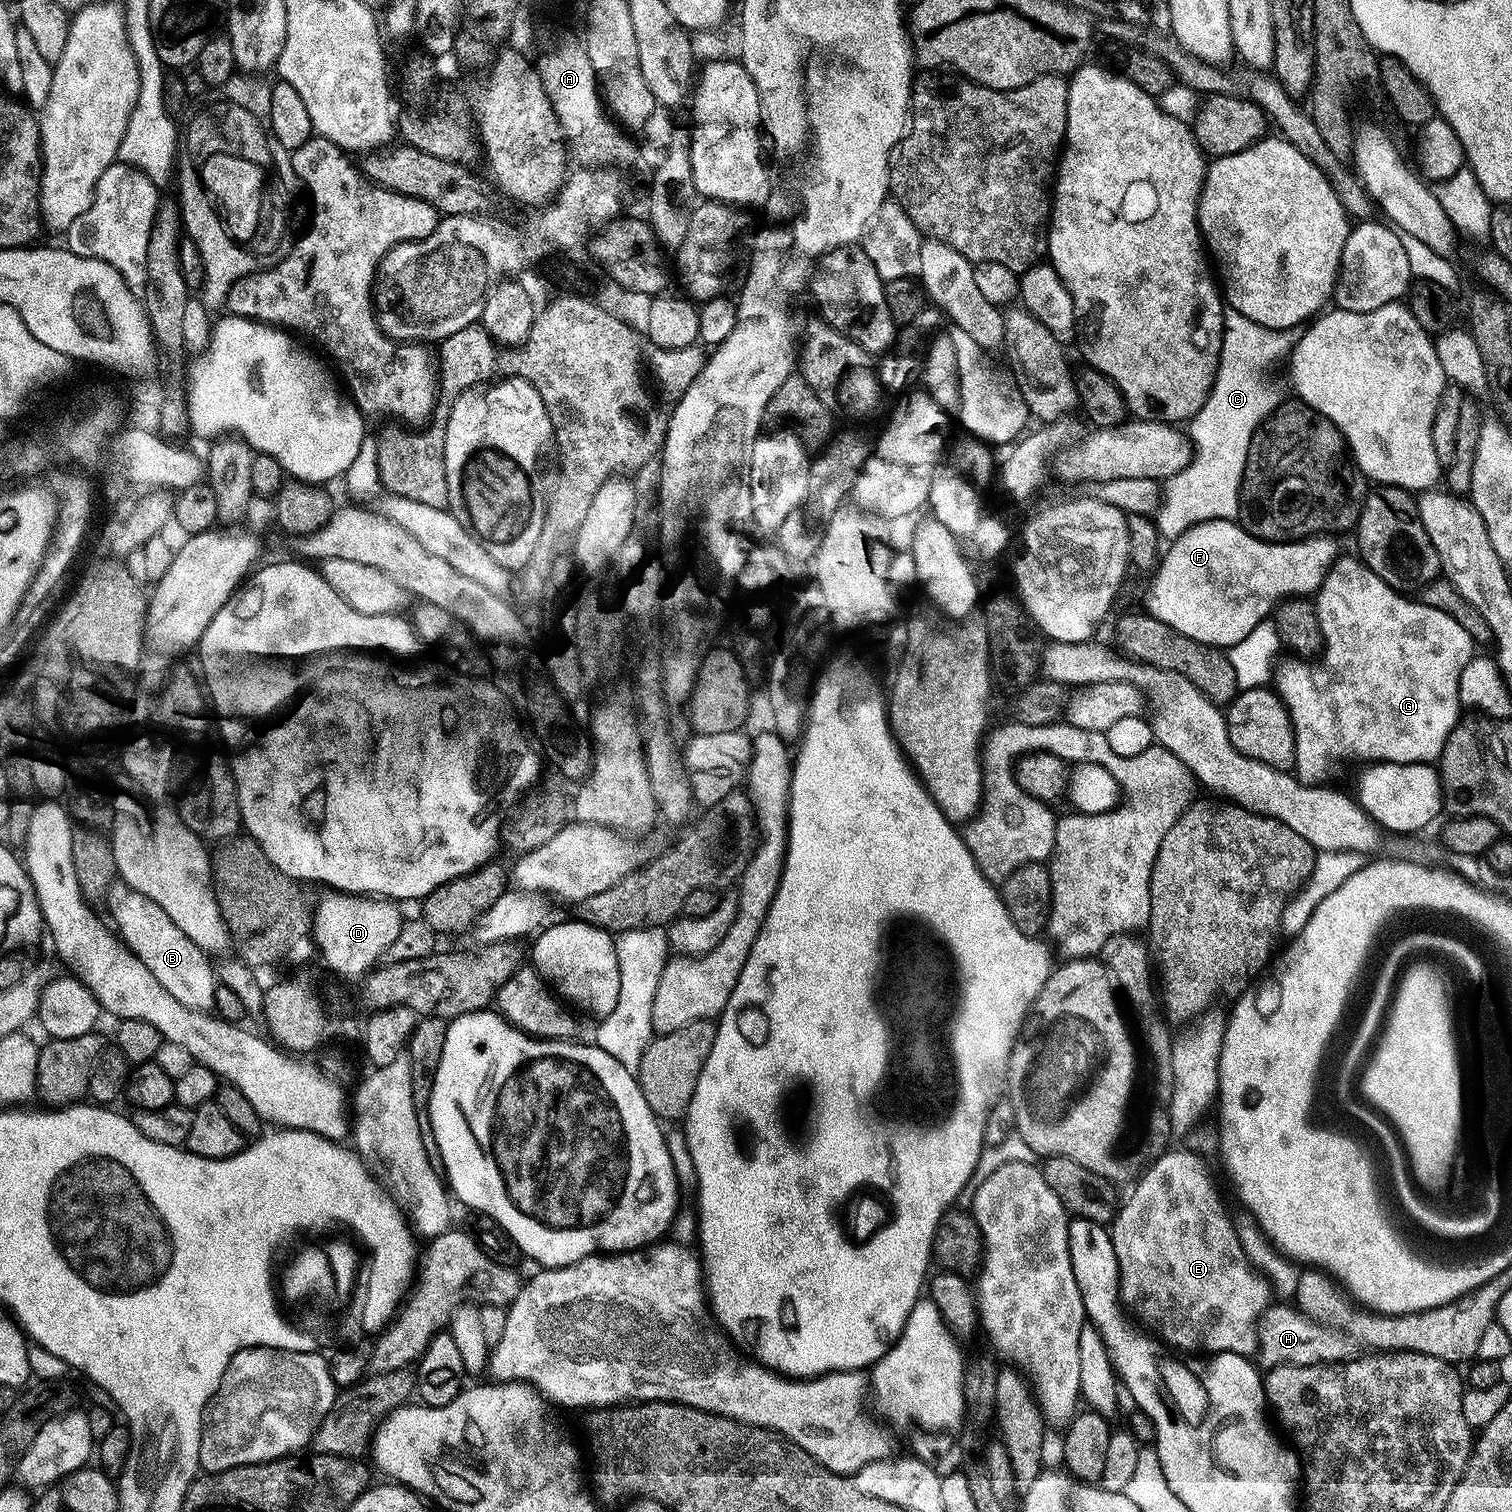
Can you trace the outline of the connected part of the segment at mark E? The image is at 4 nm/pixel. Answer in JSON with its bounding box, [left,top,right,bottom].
[1110,1146,1274,1357]

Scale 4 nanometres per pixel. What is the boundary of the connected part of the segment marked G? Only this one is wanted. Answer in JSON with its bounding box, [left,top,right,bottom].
[1274,555,1474,786]

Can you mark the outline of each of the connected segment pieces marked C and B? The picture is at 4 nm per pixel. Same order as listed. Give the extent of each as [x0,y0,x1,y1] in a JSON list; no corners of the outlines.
[[1154,326,1299,539],[106,882,218,1013]]

